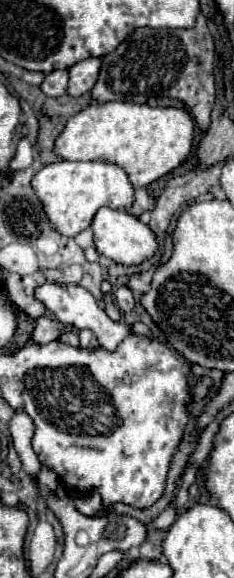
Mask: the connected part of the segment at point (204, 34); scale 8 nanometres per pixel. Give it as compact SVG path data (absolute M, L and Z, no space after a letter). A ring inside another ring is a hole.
M199 16L197 24L189 30L155 30L137 28L115 48L101 58L99 78L91 90L97 102L135 102L145 104L155 96L177 98L187 104L201 134L211 124L211 110L215 104L215 78L213 78L213 36Z

